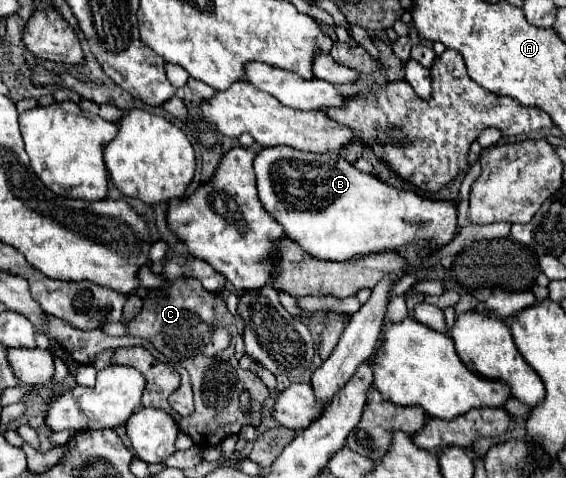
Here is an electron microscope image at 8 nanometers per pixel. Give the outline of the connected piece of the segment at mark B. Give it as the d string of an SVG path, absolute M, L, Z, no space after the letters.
M271 146L271 148L263 148L255 162L253 162L253 168L255 168L255 178L257 178L257 190L259 190L259 200L263 204L263 208L283 226L285 230L285 236L299 244L303 248L303 252L307 252L309 256L313 258L319 258L319 260L349 260L349 258L357 258L357 256L365 256L365 254L375 254L375 252L389 252L389 250L397 250L399 246L403 244L417 244L417 246L433 246L433 248L441 248L445 244L449 244L455 234L457 234L457 210L455 210L455 204L453 202L441 202L441 200L429 200L429 198L423 198L411 190L397 190L397 188L391 188L391 186L385 186L381 184L373 174L363 174L359 172L353 164L349 164L347 160L343 160L341 154L311 154L311 152L299 152L299 150L293 150L289 146Z

